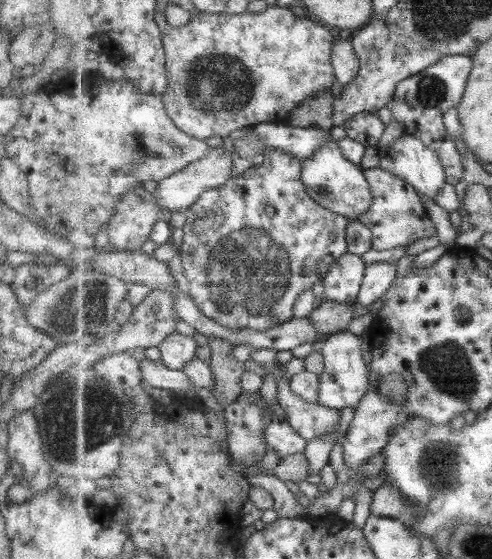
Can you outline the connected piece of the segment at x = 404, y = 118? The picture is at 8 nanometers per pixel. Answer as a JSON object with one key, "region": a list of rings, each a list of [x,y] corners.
{"region":[[[447,55],[432,66],[400,82],[390,104],[392,118],[403,125],[404,133],[423,140],[440,156],[445,167],[447,183],[456,185],[464,177],[462,157],[444,123],[445,113],[457,107],[467,91],[473,61],[467,55]]]}

